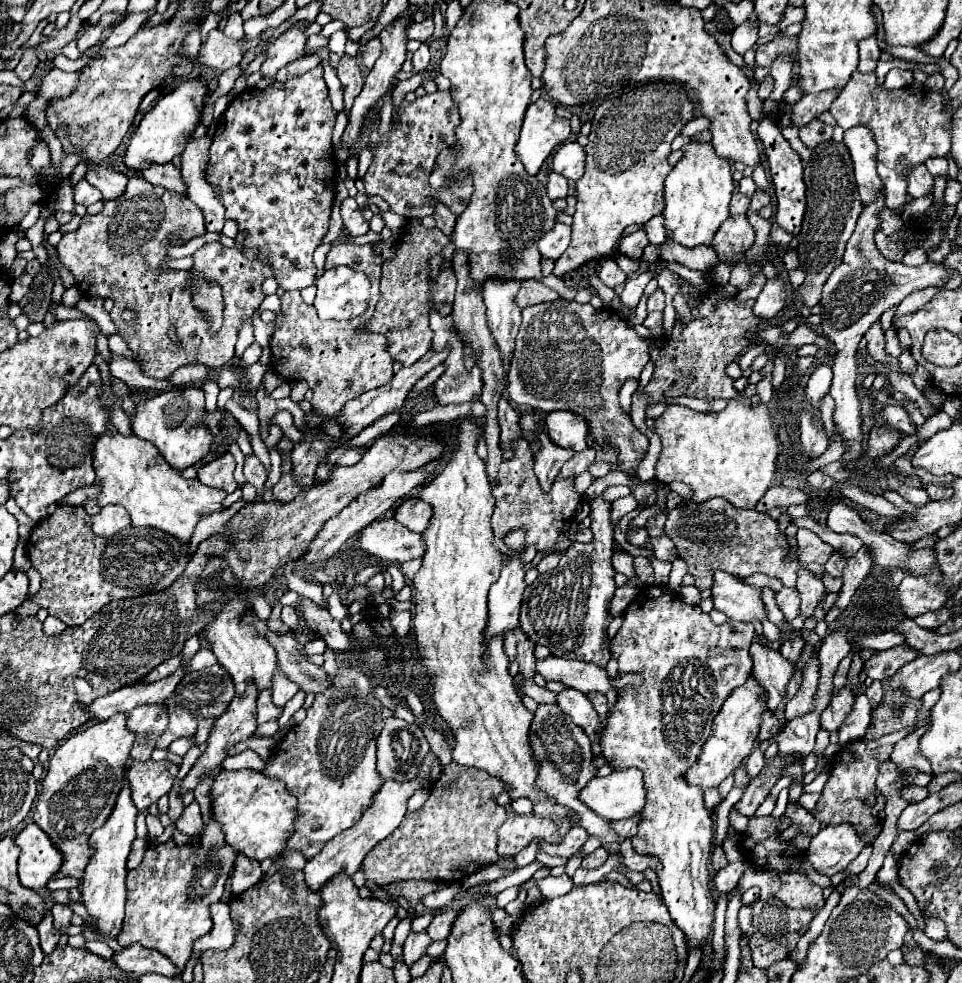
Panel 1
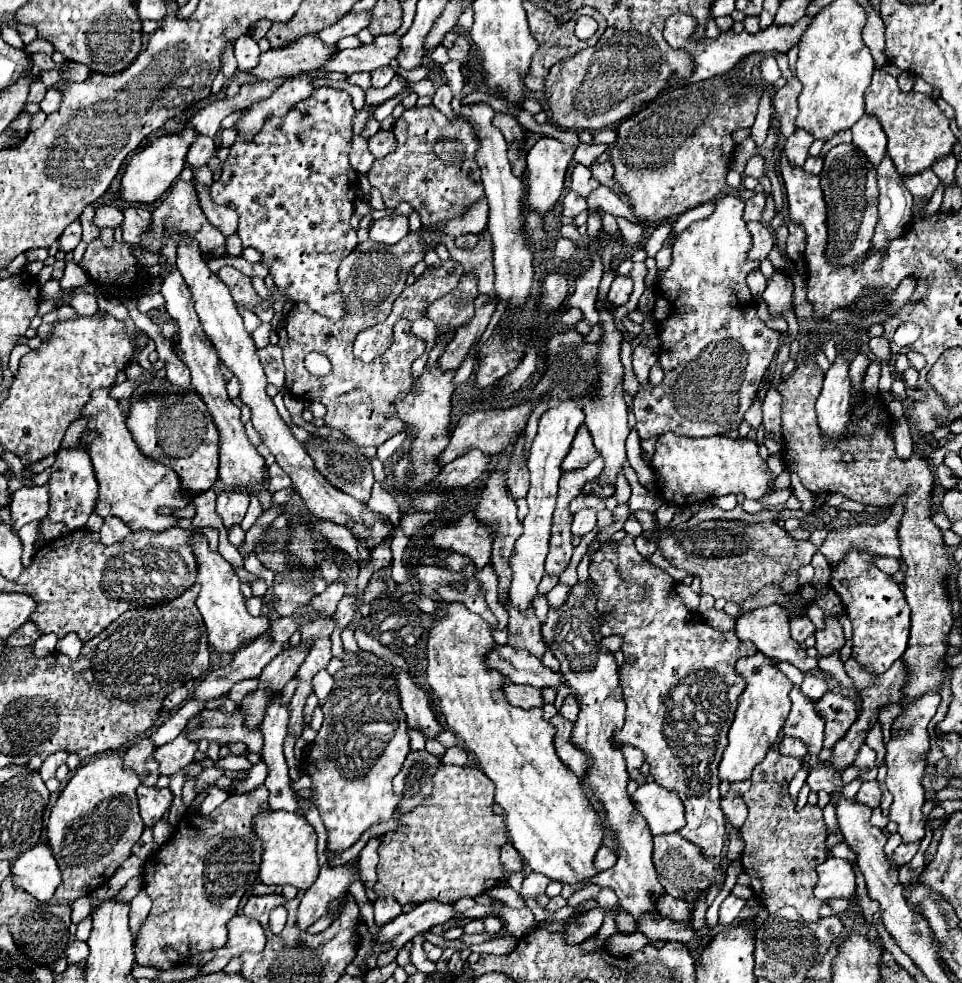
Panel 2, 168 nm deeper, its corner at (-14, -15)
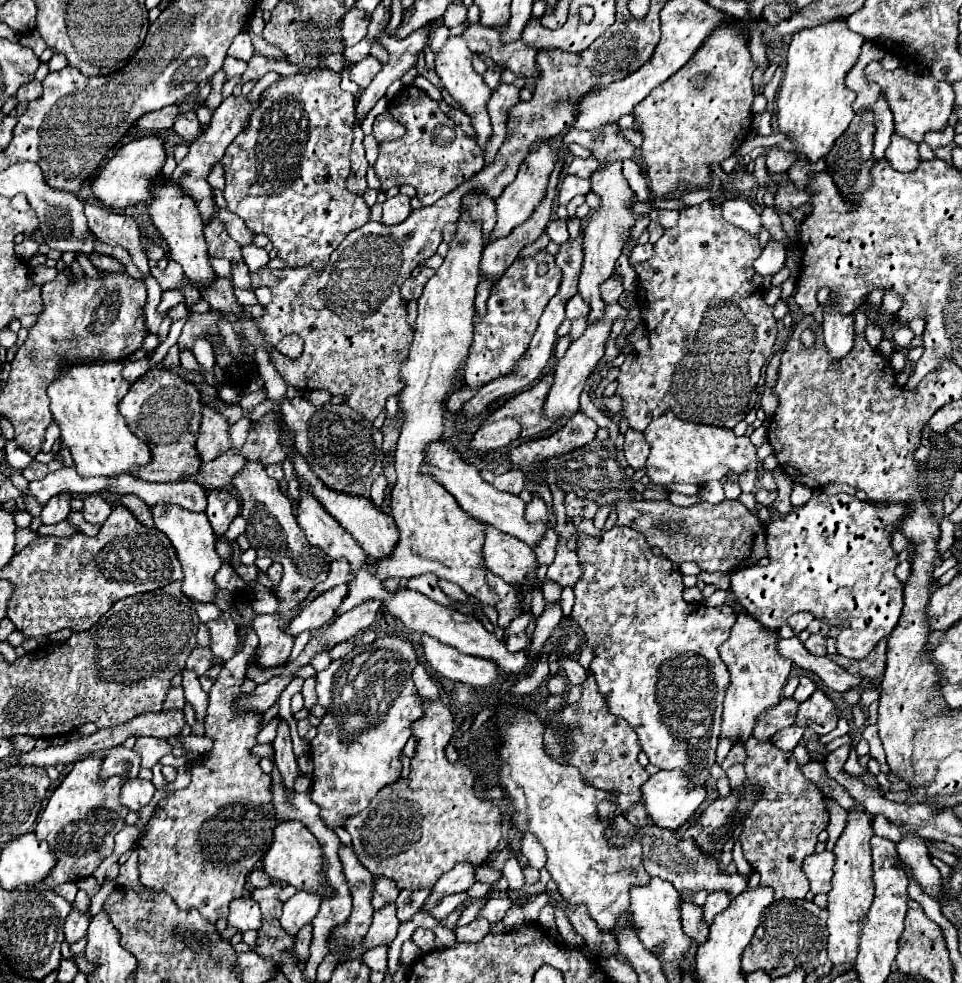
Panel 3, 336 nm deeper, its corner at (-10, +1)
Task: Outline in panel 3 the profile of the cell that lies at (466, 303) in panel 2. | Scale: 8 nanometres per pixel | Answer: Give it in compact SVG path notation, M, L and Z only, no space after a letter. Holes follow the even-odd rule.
M463 210L457 224L457 234L449 244L441 268L425 284L423 296L417 300L417 328L413 330L409 354L401 362L399 378L403 388L399 392L399 408L403 412L403 426L395 450L397 484L391 492L391 516L399 528L399 542L389 556L375 564L375 570L383 578L409 578L433 572L437 578L459 584L465 594L475 596L483 604L495 606L499 598L485 582L485 564L479 556L479 548L483 548L483 524L467 516L457 500L431 474L421 474L421 466L427 464L425 448L443 440L445 400L457 390L457 370L467 358L473 340L473 300L481 280L479 260L483 236L481 224L471 222L467 210Z

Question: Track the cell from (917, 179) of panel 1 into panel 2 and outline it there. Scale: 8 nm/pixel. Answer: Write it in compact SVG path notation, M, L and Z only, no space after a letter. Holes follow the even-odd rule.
M931 168L927 172L919 172L919 176L903 176L903 182L907 186L907 190L913 194L913 196L925 196L925 198L931 198L937 184L939 184L939 178L935 176L935 172L931 172Z

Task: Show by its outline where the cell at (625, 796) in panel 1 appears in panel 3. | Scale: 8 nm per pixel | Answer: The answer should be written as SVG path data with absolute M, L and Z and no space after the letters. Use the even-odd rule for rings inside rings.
M661 770L649 776L641 786L641 794L645 812L653 824L673 830L685 824L707 796L703 788L687 790L687 776L675 770Z

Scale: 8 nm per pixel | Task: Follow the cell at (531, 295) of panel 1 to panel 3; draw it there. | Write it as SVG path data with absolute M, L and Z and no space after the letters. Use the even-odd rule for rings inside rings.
M575 294L569 302L567 302L567 306L565 306L565 316L569 318L569 320L575 320L575 318L579 318L579 316L585 316L589 312L589 308L587 308L587 304L583 302L583 298L579 296L579 294Z

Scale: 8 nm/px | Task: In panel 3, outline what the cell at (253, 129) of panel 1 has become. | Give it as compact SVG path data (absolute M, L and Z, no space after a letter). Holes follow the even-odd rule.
M315 70L309 74L293 74L293 76L285 76L281 82L269 86L263 94L263 108L259 108L259 112L255 112L255 116L251 118L251 124L229 144L229 148L225 150L225 156L221 160L223 168L225 168L225 200L227 200L227 208L231 208L231 212L235 212L239 218L243 218L245 226L253 232L253 234L265 234L269 236L273 248L277 250L277 256L285 262L287 268L303 268L309 266L313 272L319 272L327 266L331 252L343 242L343 236L347 236L347 232L363 226L369 220L369 206L365 204L365 200L357 194L351 194L347 190L347 176L351 174L351 162L349 162L349 150L351 150L351 124L355 122L355 96L349 92L343 92L339 88L341 82L341 74L333 72L333 70Z

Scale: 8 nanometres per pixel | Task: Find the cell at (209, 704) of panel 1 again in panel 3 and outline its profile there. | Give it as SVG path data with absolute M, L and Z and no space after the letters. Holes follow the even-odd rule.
M139 736L135 742L135 750L141 754L141 766L153 768L163 756L171 754L173 746L165 738L151 738L151 736Z

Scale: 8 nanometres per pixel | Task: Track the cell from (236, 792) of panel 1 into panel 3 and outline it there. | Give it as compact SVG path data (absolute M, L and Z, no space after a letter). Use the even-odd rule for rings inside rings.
M281 820L277 824L277 828L273 830L273 842L263 858L263 870L271 878L287 882L287 884L295 886L297 890L313 890L313 892L319 892L321 896L327 896L329 890L323 888L321 860L323 860L321 846L315 840L315 836L311 836L311 832L307 832L307 826L303 826L303 822L299 822L299 820Z

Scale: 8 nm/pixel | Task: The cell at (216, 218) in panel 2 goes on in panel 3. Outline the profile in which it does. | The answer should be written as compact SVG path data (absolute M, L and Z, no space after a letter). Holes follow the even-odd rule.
M217 208L217 216L219 216L219 220L225 224L229 236L239 242L239 246L253 242L253 234L247 232L245 222L239 220L239 216L233 214L229 208Z

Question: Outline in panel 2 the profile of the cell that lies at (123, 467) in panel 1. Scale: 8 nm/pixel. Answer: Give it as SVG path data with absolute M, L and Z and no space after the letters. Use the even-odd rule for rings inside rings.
M101 388L91 394L89 402L85 404L81 416L87 418L85 432L81 434L81 446L87 448L87 454L91 456L91 464L95 468L95 478L99 480L99 500L95 502L95 512L105 516L117 516L121 518L131 530L151 530L151 532L163 532L171 528L177 518L175 516L159 516L157 508L171 506L171 508L183 508L189 504L189 498L183 496L181 484L177 474L171 468L165 468L153 458L147 458L135 444L131 432L125 426L125 414L119 408L117 400L109 396L107 388ZM89 432L95 432L93 442L85 442Z

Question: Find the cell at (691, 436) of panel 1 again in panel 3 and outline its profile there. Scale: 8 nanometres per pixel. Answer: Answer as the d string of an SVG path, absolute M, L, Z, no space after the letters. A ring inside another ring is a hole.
M667 412L653 420L645 428L645 438L651 448L645 470L655 484L671 484L685 482L701 486L709 480L721 480L729 470L735 474L743 474L749 470L757 470L757 454L749 436L735 436L733 430L715 428L707 424L693 424L679 420L673 412Z

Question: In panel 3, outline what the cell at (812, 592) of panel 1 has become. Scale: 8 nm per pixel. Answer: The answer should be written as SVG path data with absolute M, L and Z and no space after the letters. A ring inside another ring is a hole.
M813 634L809 636L809 640L805 640L805 648L813 654L813 656L825 656L827 648L825 648L827 638L823 634Z

